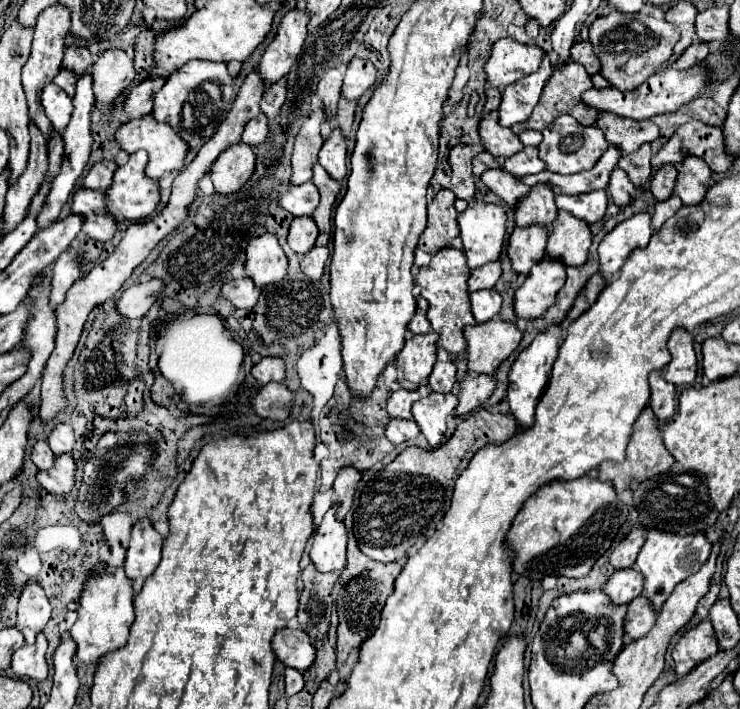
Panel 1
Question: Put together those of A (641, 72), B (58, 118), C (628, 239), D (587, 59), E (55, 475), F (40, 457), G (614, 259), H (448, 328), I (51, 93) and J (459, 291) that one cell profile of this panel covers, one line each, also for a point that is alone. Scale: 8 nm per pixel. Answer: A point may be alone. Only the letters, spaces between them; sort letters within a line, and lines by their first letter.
A
B I
C G
D
E
F
H J

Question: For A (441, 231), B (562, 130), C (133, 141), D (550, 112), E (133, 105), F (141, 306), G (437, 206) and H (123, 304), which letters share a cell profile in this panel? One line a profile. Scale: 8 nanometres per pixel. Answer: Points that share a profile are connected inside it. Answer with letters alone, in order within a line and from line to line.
A G
B
C
D
E
F H

